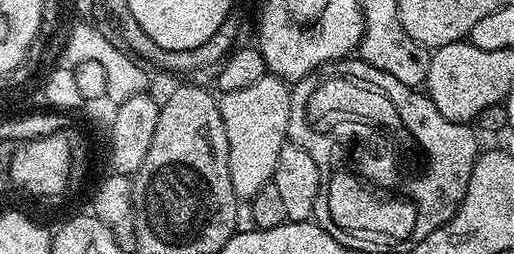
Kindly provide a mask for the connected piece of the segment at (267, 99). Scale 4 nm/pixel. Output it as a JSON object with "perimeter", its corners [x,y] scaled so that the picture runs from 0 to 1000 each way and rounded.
{"perimeter":[[[518,295],[498,327],[488,327],[488,343],[428,370],[434,496],[442,516],[449,736],[463,783],[494,776],[514,728],[529,717],[543,594],[551,594],[558,567],[562,441],[574,398],[572,386],[562,386],[564,339],[549,319],[529,295]]]}

